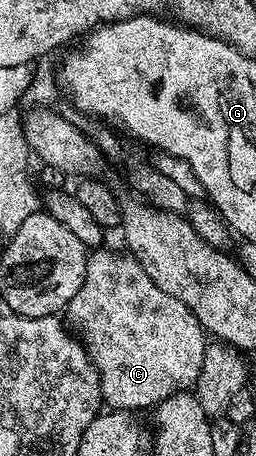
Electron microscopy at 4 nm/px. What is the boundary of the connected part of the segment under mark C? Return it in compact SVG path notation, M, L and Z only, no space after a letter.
M101 247L89 252L82 287L78 287L78 295L70 299L66 317L78 330L78 336L92 358L92 366L100 373L103 404L112 411L151 410L166 398L195 386L198 371L202 371L202 355L206 355L210 341L186 303L159 289L131 253L115 253L108 248Z

